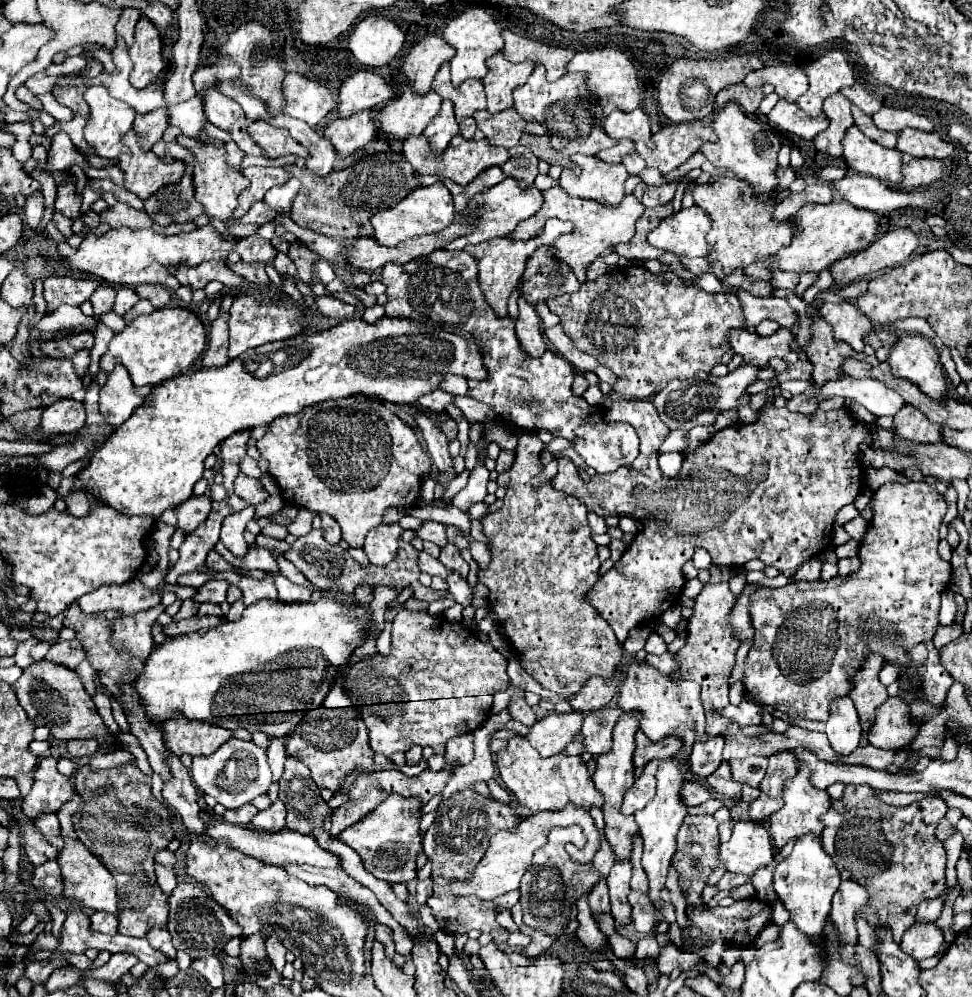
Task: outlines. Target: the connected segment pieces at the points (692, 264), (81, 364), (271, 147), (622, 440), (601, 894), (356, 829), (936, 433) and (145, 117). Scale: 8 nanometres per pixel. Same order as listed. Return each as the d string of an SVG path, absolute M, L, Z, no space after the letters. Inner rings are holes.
M681 258L681 264L691 270L691 274L699 276L699 274L707 274L707 272L713 272L717 274L719 278L725 278L727 274L723 272L721 264L719 262L709 262L707 258Z
M83 350L83 352L75 354L75 358L73 358L73 366L75 366L75 370L77 370L79 376L85 376L85 372L87 372L87 368L89 368L89 352Z
M257 120L249 126L249 134L253 136L253 140L265 150L265 154L269 158L279 158L285 154L297 154L307 158L309 152L305 150L305 146L301 146L291 134L289 130L283 128L275 128L271 124L267 124L265 120Z
M439 250L401 266L383 266L381 282L387 286L385 294L389 298L385 306L387 316L415 320L479 342L491 378L487 382L469 382L469 396L489 404L501 418L515 422L515 426L527 432L549 430L553 436L573 440L579 456L597 472L613 472L619 466L631 464L639 454L635 430L625 422L605 422L603 408L589 406L583 398L571 394L575 370L563 356L547 350L543 358L531 358L521 348L515 336L515 320L511 316L497 316L483 298L477 266L479 260L465 250Z
M601 880L591 892L589 892L589 906L591 912L609 912L609 890L607 890L607 882Z
M389 794L375 810L371 810L363 820L343 830L337 838L351 846L361 858L365 868L387 882L409 882L417 874L417 854L423 852L421 844L421 808L419 798L403 798L399 794Z
M905 404L899 414L895 414L895 434L913 442L939 442L941 428L933 422L927 422L925 414L915 406Z
M159 108L159 110L147 112L147 114L137 114L135 124L133 124L143 150L151 150L153 144L157 144L161 140L167 126L169 126L167 108Z

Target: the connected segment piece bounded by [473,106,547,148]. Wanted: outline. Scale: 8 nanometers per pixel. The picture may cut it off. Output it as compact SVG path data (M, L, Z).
M513 106L497 112L497 114L479 110L473 114L473 118L477 122L477 128L485 134L485 138L493 146L503 146L503 148L517 146L523 132L539 134L539 136L547 134L547 130L539 122L523 120L523 116L519 116L519 112L513 110Z

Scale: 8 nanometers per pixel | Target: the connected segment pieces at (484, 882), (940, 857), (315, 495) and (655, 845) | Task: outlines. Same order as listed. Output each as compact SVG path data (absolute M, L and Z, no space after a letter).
M569 802L561 810L537 812L537 814L531 814L531 816L523 818L521 824L515 828L515 832L513 830L507 830L507 832L503 830L501 834L495 834L495 838L491 838L487 854L483 856L483 860L475 868L473 878L469 882L455 882L451 886L453 894L455 896L469 896L469 894L473 894L473 896L479 896L481 900L495 900L495 898L499 898L499 896L503 896L503 894L507 894L511 890L517 890L523 874L533 866L535 850L539 850L539 848L543 848L547 844L547 836L549 836L551 828L555 828L555 826L571 826L571 824L577 824L577 826L583 828L583 832L587 836L587 844L585 844L585 848L577 848L573 844L567 844L565 850L567 850L567 854L571 856L573 862L589 864L593 860L595 852L601 846L601 832L595 826L595 820L591 818L587 808L581 808L581 806L575 806L575 804Z
M847 784L843 796L845 798L837 800L835 806L831 806L823 816L825 822L823 846L827 854L831 854L843 880L847 878L857 880L869 892L869 902L857 918L857 932L859 932L859 944L875 952L879 946L881 928L889 928L893 932L893 940L901 944L903 932L915 924L919 904L931 896L939 896L945 890L947 854L943 842L937 840L935 836L935 828L945 818L947 804L939 796L925 796L923 800L913 802L905 808L885 806L875 798L859 798L859 796L873 796L873 790L869 786L855 786L855 784Z
M351 396L351 398L343 398L343 400L331 400L331 402L319 402L315 406L307 406L307 410L301 410L299 414L291 414L291 416L283 416L277 418L275 422L271 422L267 434L263 438L257 440L257 448L261 452L261 458L265 458L269 462L269 474L277 480L279 488L281 488L281 496L285 502L301 506L301 508L309 508L317 514L329 514L333 520L337 520L337 524L341 526L343 532L343 540L351 546L351 548L361 548L363 546L363 538L367 536L367 532L373 526L379 526L383 522L383 514L389 508L401 508L401 510L411 510L415 506L421 504L421 478L425 474L431 472L431 460L427 450L421 446L415 428L411 428L409 424L405 424L397 414L393 414L383 402L379 400L371 400L365 396Z
M667 758L659 764L657 770L657 794L655 798L639 812L635 812L635 820L639 824L639 832L645 840L645 850L643 850L643 870L647 872L649 878L649 898L655 904L657 912L659 912L659 902L661 902L661 888L665 886L665 878L667 878L667 870L671 864L671 858L675 854L675 846L677 846L677 832L683 824L683 818L687 816L687 804L681 798L681 790L683 784L687 782L687 772L689 772L689 764L681 758Z

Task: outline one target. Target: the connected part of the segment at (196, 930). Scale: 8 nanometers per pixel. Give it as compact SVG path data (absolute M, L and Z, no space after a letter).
M177 884L175 890L171 892L171 910L169 910L169 924L167 930L173 936L173 946L177 950L187 952L193 960L195 958L205 958L205 956L219 956L225 948L225 944L241 936L239 924L229 918L225 910L217 906L217 902L201 888L195 884Z

